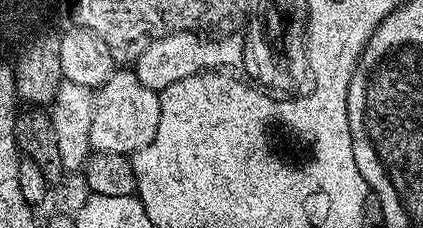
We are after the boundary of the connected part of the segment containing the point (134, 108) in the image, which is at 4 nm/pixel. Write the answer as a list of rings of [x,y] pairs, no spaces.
[[[116,70],[94,96],[94,120],[90,122],[90,146],[92,152],[106,154],[139,154],[158,134],[158,114],[160,113],[160,93],[142,86],[135,71]]]

